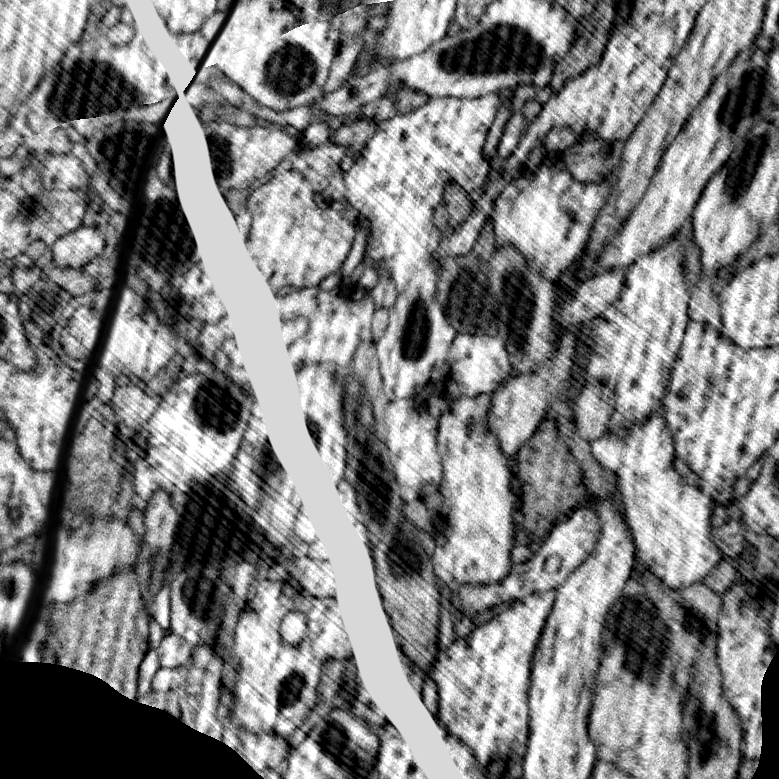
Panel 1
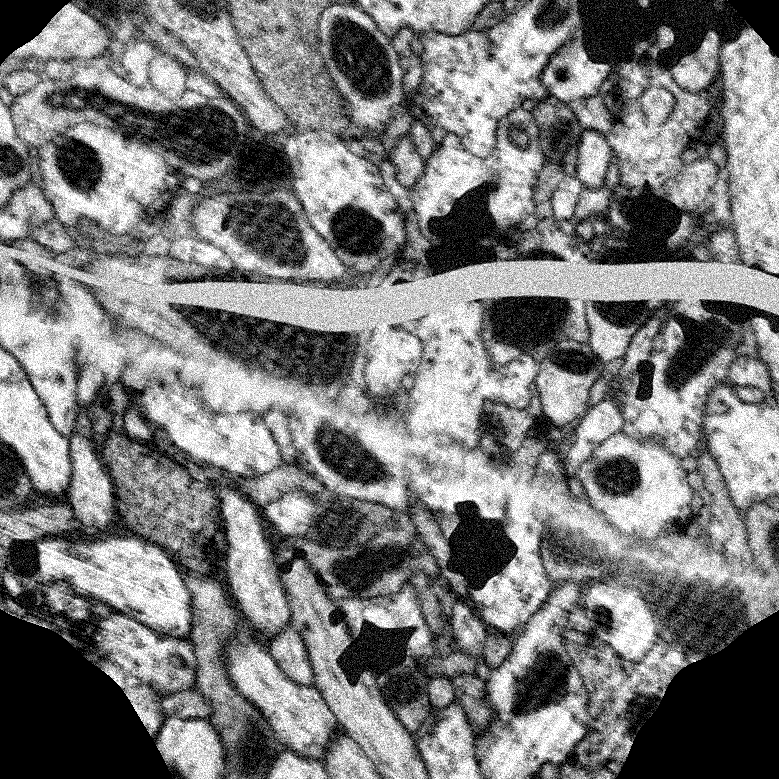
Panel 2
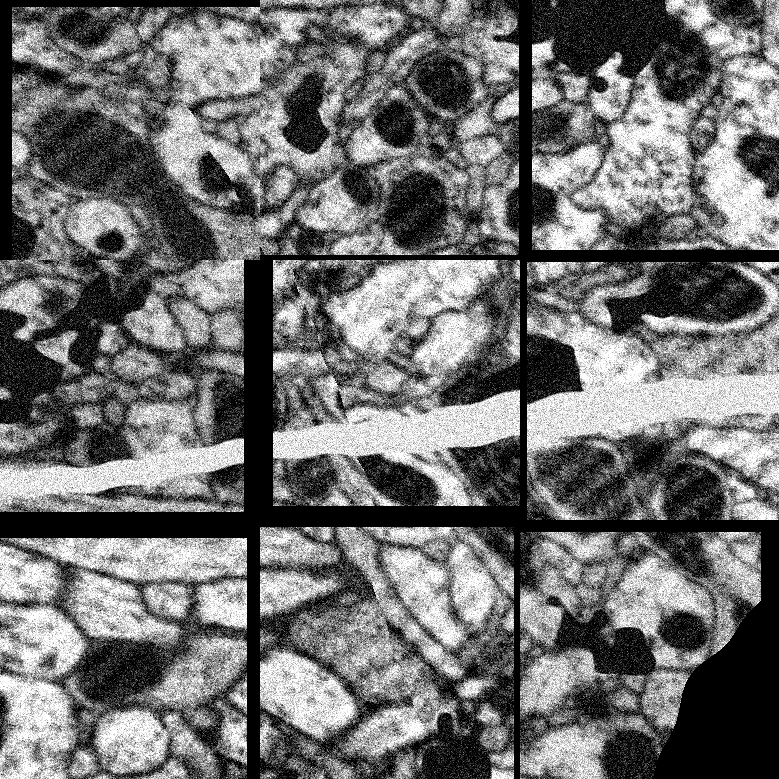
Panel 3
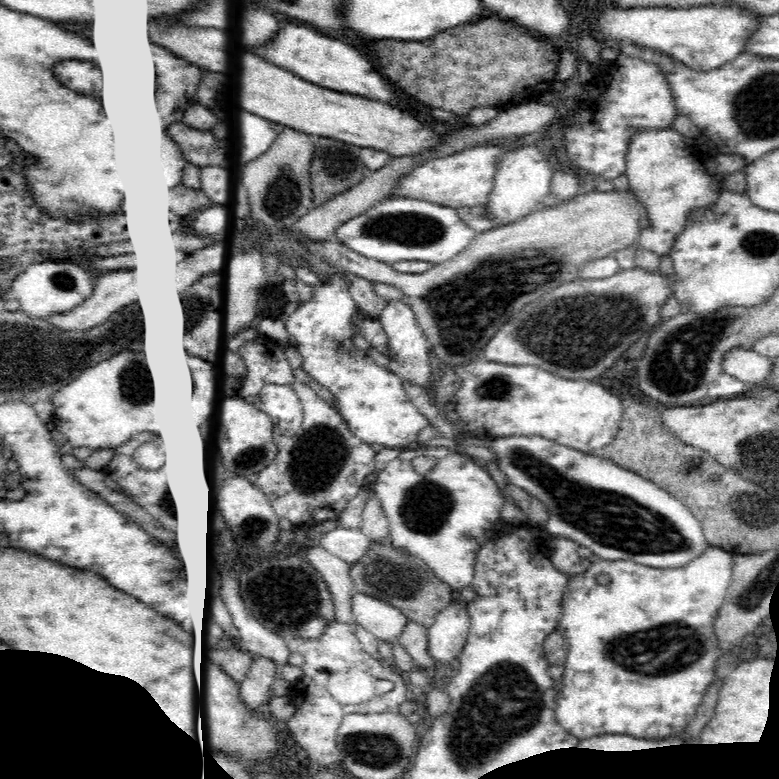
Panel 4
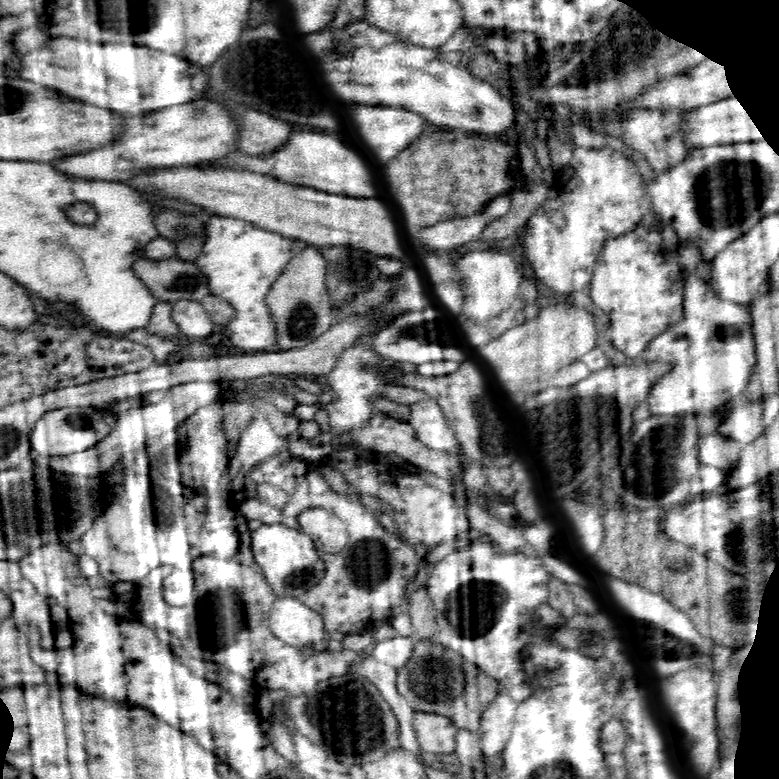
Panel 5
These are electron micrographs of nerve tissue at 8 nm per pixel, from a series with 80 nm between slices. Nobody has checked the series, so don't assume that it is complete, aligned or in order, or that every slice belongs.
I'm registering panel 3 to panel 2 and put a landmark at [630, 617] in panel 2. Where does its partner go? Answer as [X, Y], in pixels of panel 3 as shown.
[108, 218]

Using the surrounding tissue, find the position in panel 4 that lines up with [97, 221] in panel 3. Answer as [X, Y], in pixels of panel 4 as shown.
[48, 297]

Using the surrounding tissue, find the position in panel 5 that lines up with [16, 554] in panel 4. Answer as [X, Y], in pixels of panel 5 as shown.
[63, 701]

